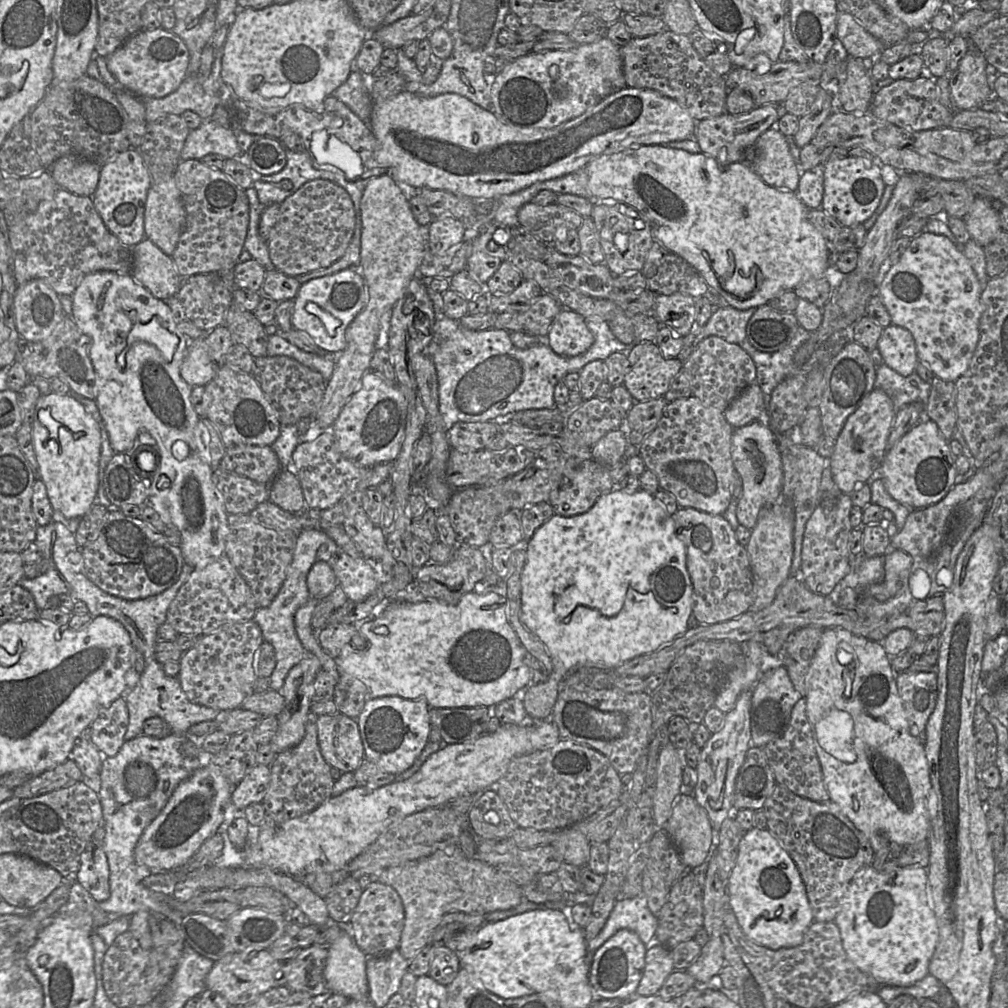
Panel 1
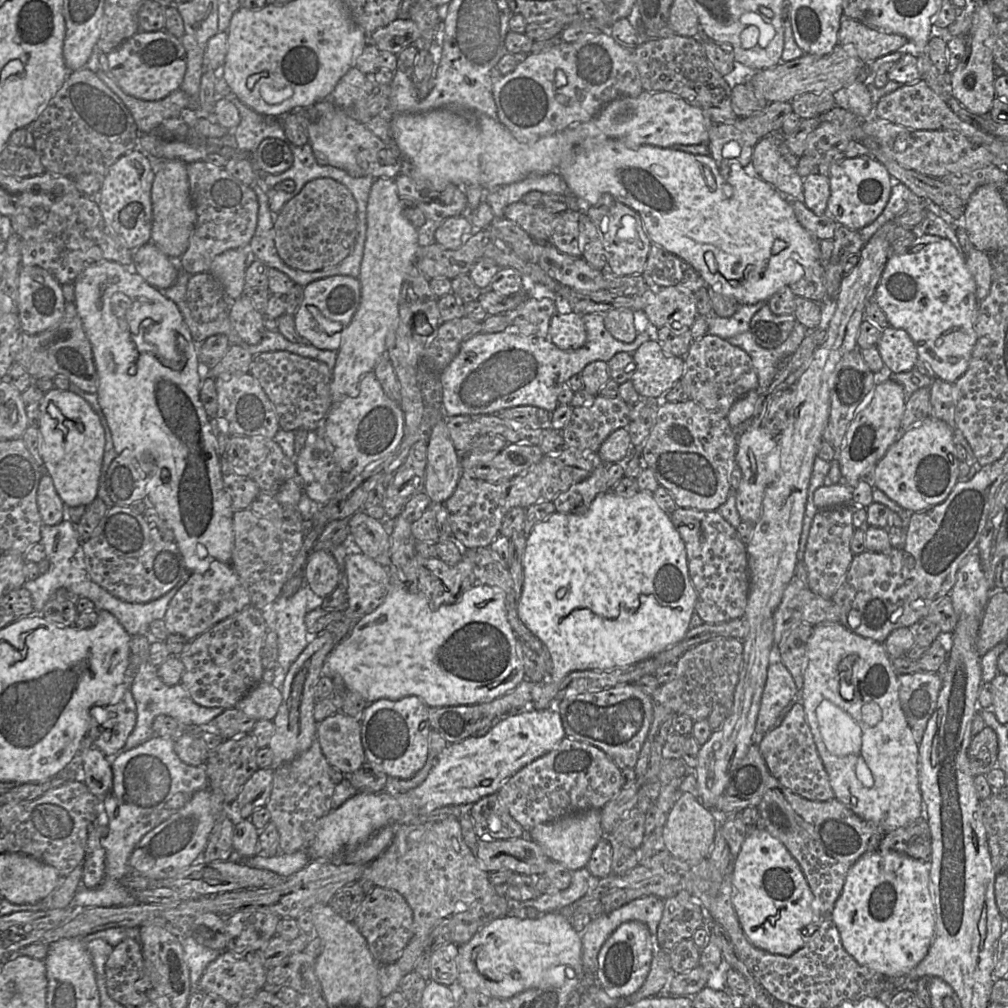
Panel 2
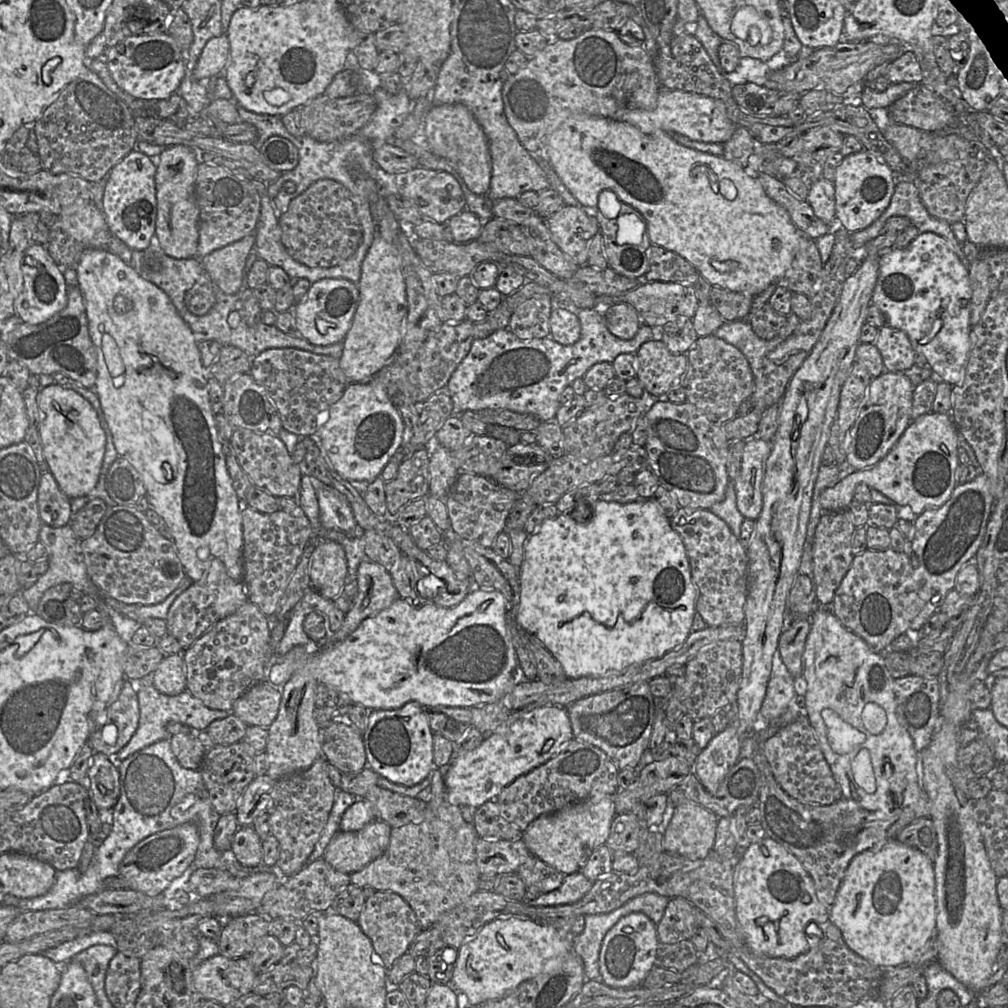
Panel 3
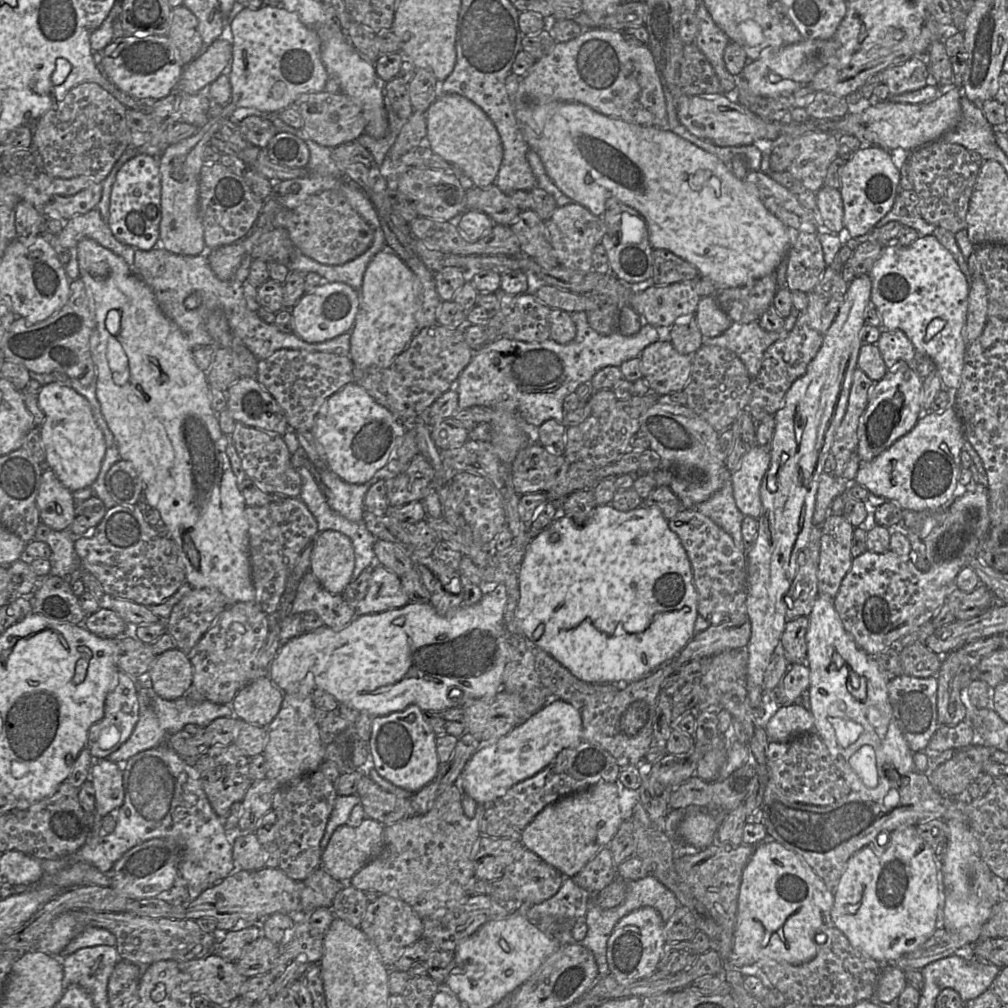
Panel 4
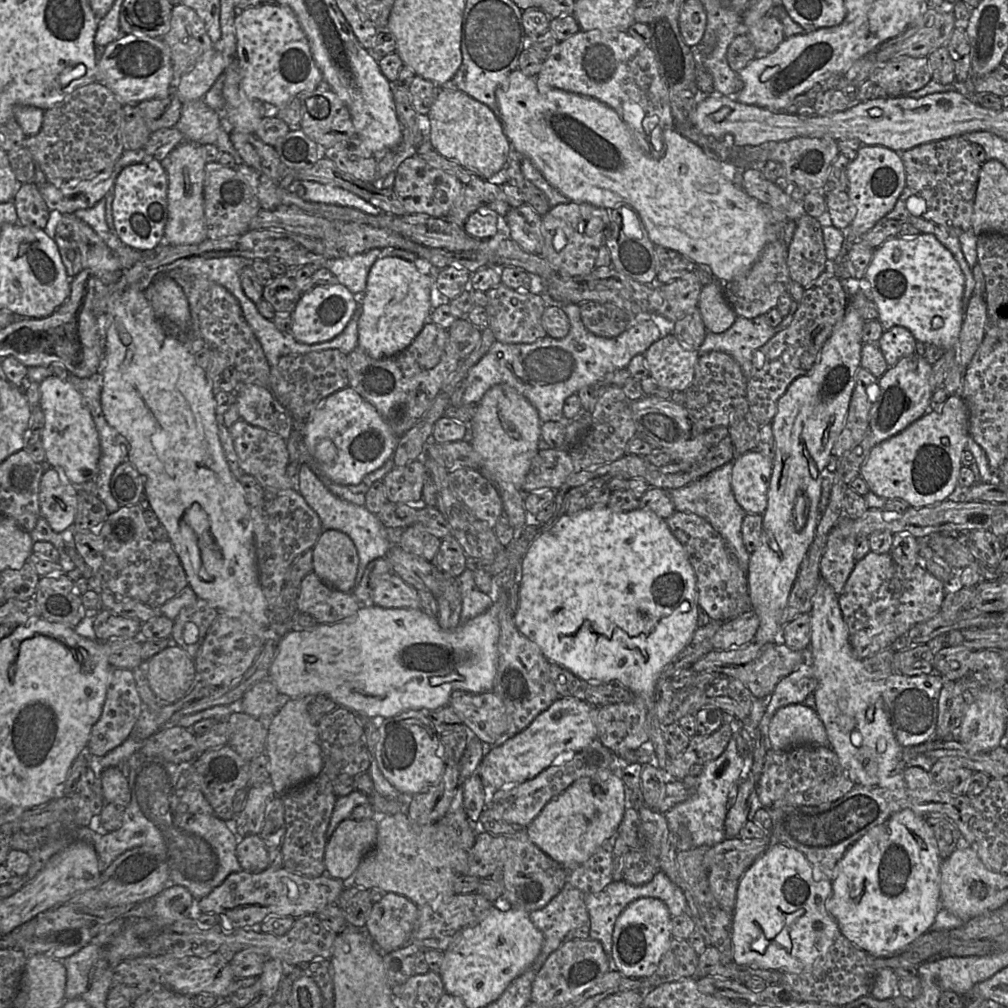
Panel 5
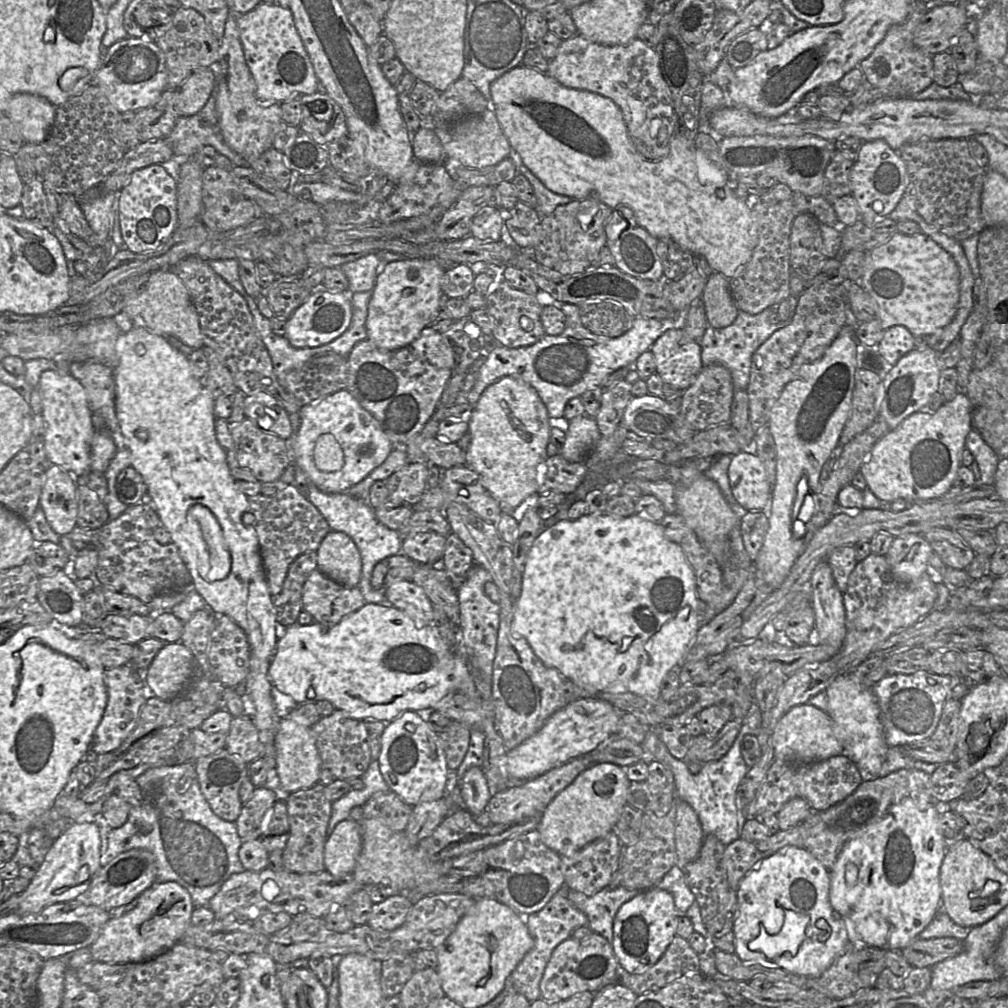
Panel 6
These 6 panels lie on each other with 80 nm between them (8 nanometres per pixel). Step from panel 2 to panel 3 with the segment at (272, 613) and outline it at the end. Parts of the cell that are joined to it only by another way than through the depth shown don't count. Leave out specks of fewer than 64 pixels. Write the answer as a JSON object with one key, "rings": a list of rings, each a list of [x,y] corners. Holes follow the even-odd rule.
{"rings":[[[300,601],[296,605],[288,620],[284,636],[276,649],[276,654],[283,656],[295,646],[318,645],[318,643],[311,642],[303,625],[305,617],[314,610],[304,601]]]}

